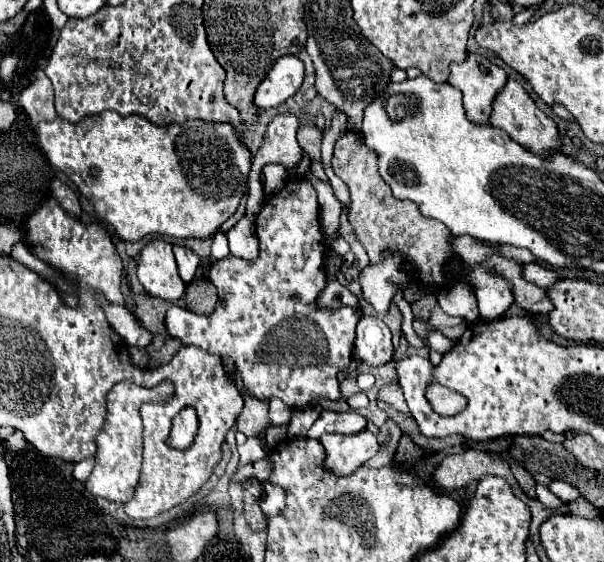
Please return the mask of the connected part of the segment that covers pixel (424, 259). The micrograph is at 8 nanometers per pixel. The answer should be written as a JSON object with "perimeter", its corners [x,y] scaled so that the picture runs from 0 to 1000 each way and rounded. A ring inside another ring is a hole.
{"perimeter":[[[571,233],[558,247],[551,269],[551,304],[578,333],[581,365],[575,390],[591,418],[591,429],[604,440],[611,461],[627,461],[627,447],[634,447],[634,440],[647,440],[651,447],[671,447],[677,461],[687,461],[687,472],[694,475],[694,496],[704,507],[737,507],[747,500],[743,489],[733,486],[740,479],[733,472],[750,457],[740,436],[747,415],[724,390],[697,383],[687,361],[661,358],[647,347],[644,329],[627,311],[624,272],[611,265],[591,237]]]}

